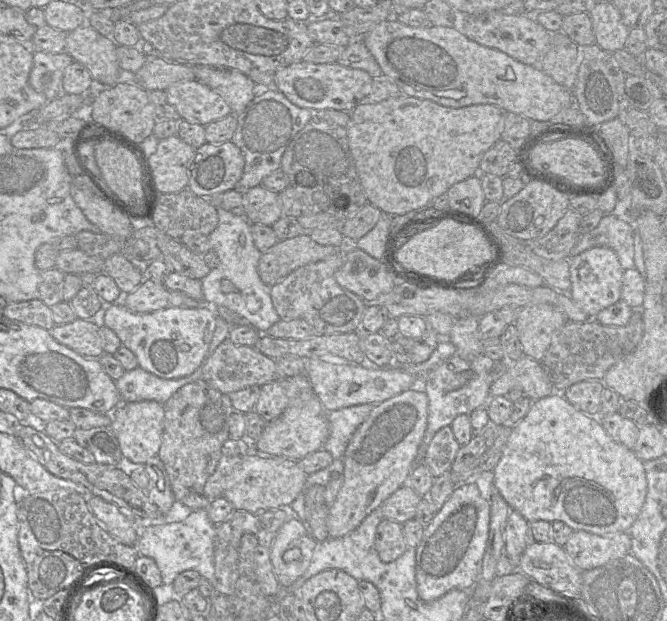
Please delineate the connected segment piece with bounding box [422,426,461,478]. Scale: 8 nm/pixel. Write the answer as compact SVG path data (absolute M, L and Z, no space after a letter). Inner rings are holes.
M445 426L438 430L430 441L422 462L436 478L450 471L460 447L451 426Z

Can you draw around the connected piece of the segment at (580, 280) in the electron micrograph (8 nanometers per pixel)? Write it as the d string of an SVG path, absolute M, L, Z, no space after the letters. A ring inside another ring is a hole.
M606 246L591 247L569 261L573 301L591 318L621 299L624 269L615 251Z

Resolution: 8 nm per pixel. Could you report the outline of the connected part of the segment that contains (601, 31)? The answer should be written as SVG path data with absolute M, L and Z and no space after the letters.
M598 1L589 15L595 43L600 48L610 53L625 49L630 29L623 23L621 14L613 3Z

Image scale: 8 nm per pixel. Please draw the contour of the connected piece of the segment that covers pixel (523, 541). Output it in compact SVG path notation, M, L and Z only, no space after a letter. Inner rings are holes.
M511 510L505 528L505 555L516 569L529 542L530 523L519 512Z

